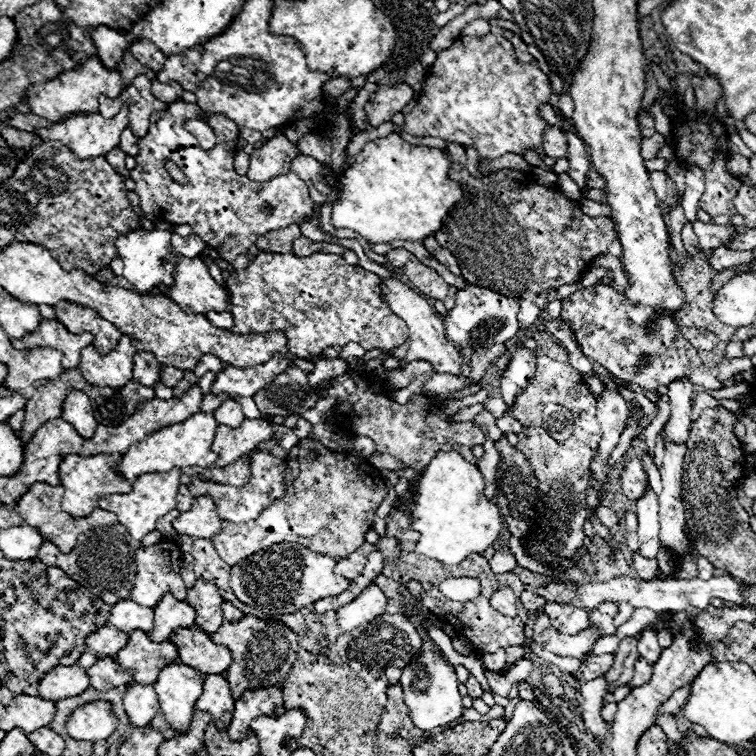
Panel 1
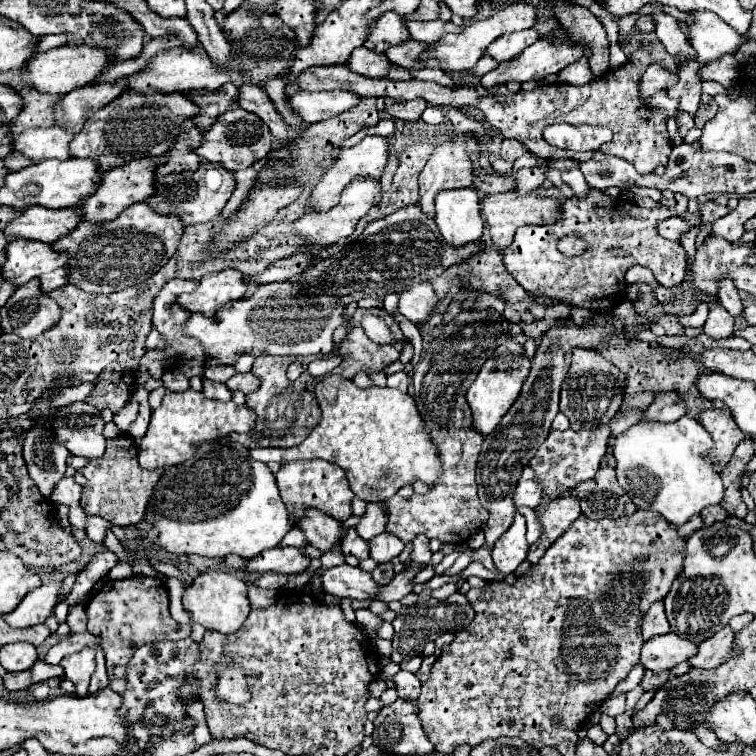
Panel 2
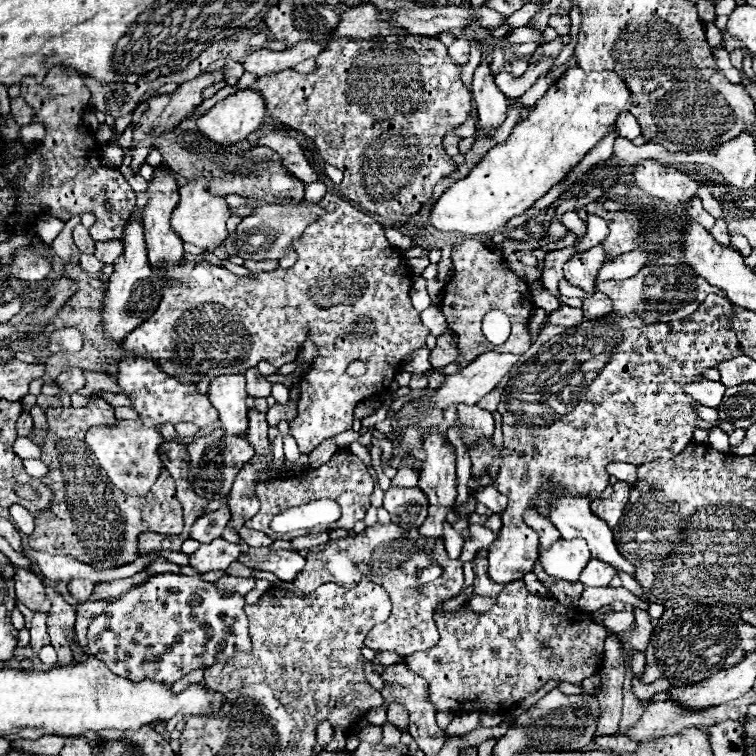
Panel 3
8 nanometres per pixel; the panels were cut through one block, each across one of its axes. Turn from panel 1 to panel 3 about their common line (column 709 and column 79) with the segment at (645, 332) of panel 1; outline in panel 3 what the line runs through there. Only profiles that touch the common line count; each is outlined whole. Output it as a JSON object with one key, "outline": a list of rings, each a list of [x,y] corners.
{"outline":[[[68,368],[66,372],[62,372],[58,376],[58,384],[68,392],[68,394],[74,394],[78,392],[82,386],[84,386],[84,374],[82,374],[82,368]]]}

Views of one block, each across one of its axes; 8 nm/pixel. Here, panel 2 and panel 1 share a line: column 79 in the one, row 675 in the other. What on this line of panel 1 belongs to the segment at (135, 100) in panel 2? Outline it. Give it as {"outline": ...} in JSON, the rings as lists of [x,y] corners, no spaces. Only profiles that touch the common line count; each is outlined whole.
{"outline":[[[134,630],[128,638],[128,646],[116,654],[116,660],[134,670],[134,680],[138,684],[154,684],[158,672],[178,658],[176,646],[172,642],[152,642],[142,630]]]}

